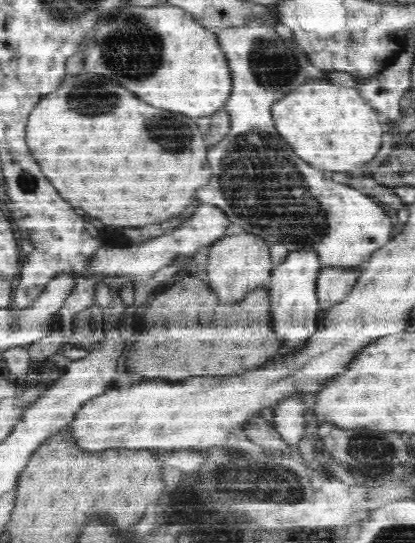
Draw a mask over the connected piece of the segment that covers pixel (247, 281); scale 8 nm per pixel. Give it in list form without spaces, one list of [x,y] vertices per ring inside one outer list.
[[[234,228],[210,245],[207,270],[203,275],[222,301],[238,301],[246,291],[267,284],[273,267],[269,240],[243,228]]]

